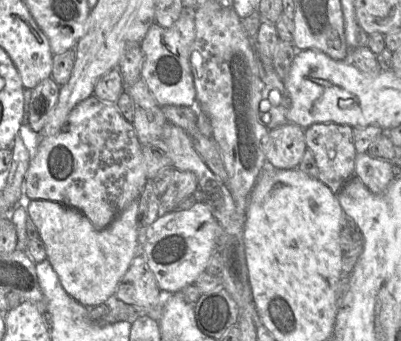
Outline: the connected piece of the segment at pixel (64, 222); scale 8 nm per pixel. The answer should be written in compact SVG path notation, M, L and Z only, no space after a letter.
M139 198L104 229L95 228L80 210L61 203L32 199L27 212L45 245L47 260L58 275L64 290L77 302L94 307L113 297L132 260L139 253Z

